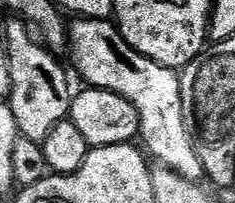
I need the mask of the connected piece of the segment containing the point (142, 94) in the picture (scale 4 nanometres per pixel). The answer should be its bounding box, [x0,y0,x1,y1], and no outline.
[68,18,206,181]

